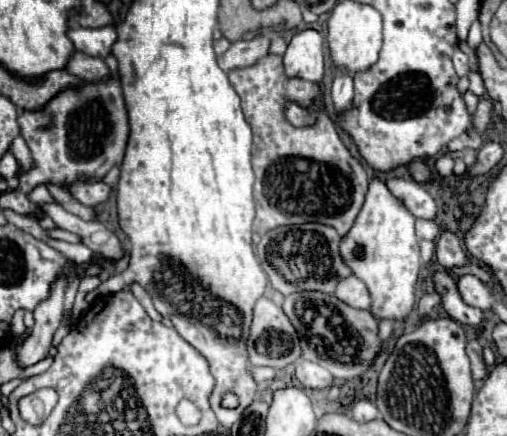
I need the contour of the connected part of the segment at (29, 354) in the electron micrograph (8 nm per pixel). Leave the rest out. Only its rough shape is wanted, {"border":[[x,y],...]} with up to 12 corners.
{"border":[[66,281],[34,309],[34,327],[16,351],[26,369],[48,357],[64,315]]}

